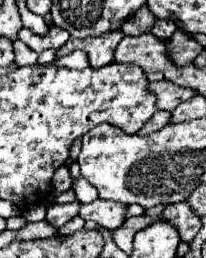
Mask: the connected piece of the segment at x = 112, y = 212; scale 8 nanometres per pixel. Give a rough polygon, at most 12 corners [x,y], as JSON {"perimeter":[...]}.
{"perimeter":[[95,199],[79,215],[111,231],[127,219],[127,205]]}

